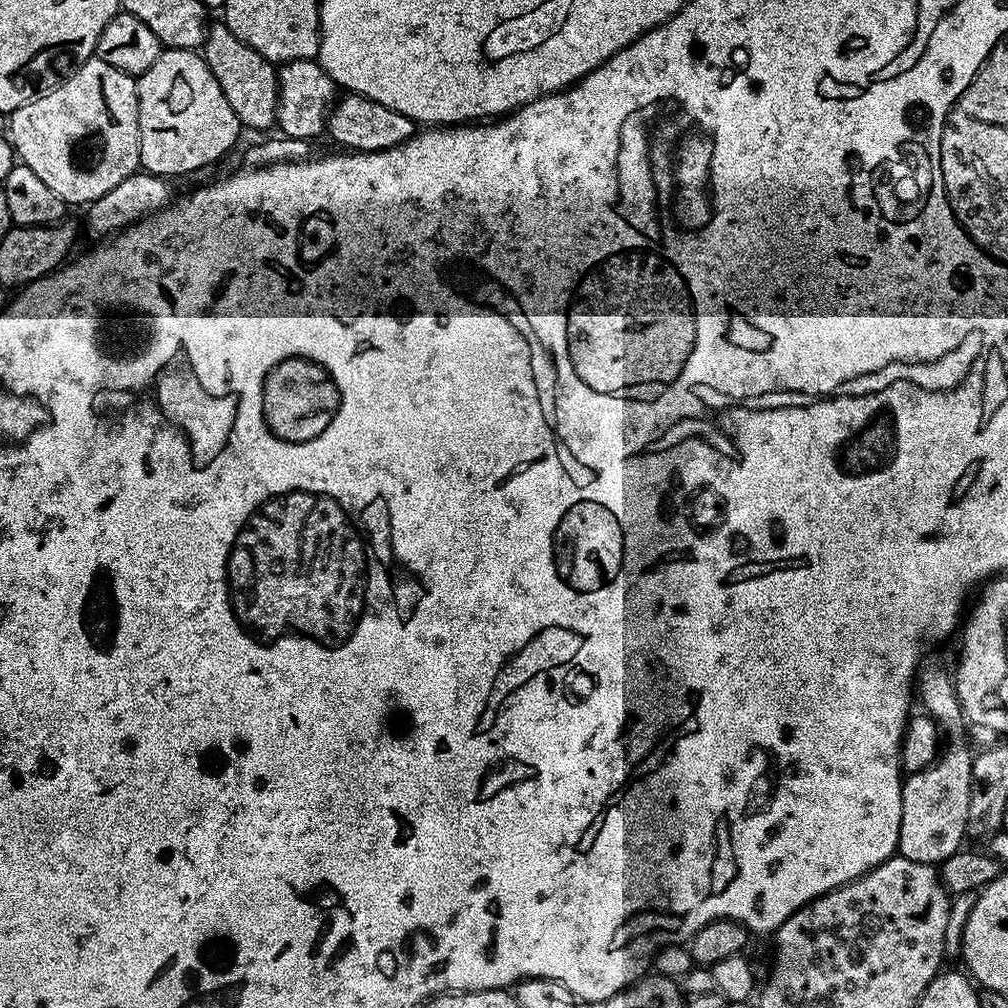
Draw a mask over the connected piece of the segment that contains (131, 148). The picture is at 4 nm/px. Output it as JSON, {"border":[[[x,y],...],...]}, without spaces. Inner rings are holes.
{"border":[[[95,58],[88,60],[75,74],[63,80],[54,90],[50,90],[45,96],[40,96],[26,106],[11,112],[7,120],[6,135],[12,142],[12,150],[18,157],[19,163],[30,166],[30,170],[34,170],[34,174],[38,174],[38,178],[42,178],[42,182],[46,182],[46,186],[50,186],[50,190],[54,190],[54,194],[58,194],[58,198],[62,198],[65,205],[90,205],[98,198],[102,198],[102,194],[114,190],[118,182],[126,182],[126,178],[130,178],[140,168],[140,127],[138,126],[138,94],[135,79],[101,60]]]}

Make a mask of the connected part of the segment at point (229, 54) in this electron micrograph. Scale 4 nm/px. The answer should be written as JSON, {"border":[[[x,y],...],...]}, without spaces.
{"border":[[[222,22],[207,29],[202,45],[202,55],[206,66],[210,66],[210,74],[222,86],[230,108],[239,118],[241,127],[252,130],[266,130],[275,125],[278,102],[278,82],[276,81],[277,65],[270,63],[258,50],[246,46],[242,38],[238,38]]]}

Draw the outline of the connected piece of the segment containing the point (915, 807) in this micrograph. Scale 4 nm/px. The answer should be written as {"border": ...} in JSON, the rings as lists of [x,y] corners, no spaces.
{"border":[[[956,740],[945,747],[936,761],[921,772],[911,773],[902,784],[902,822],[900,823],[899,855],[910,858],[910,862],[922,862],[939,866],[946,858],[961,851],[963,840],[966,840],[968,827],[966,814],[970,810],[970,782],[972,781],[973,753],[964,749],[964,744]]]}

